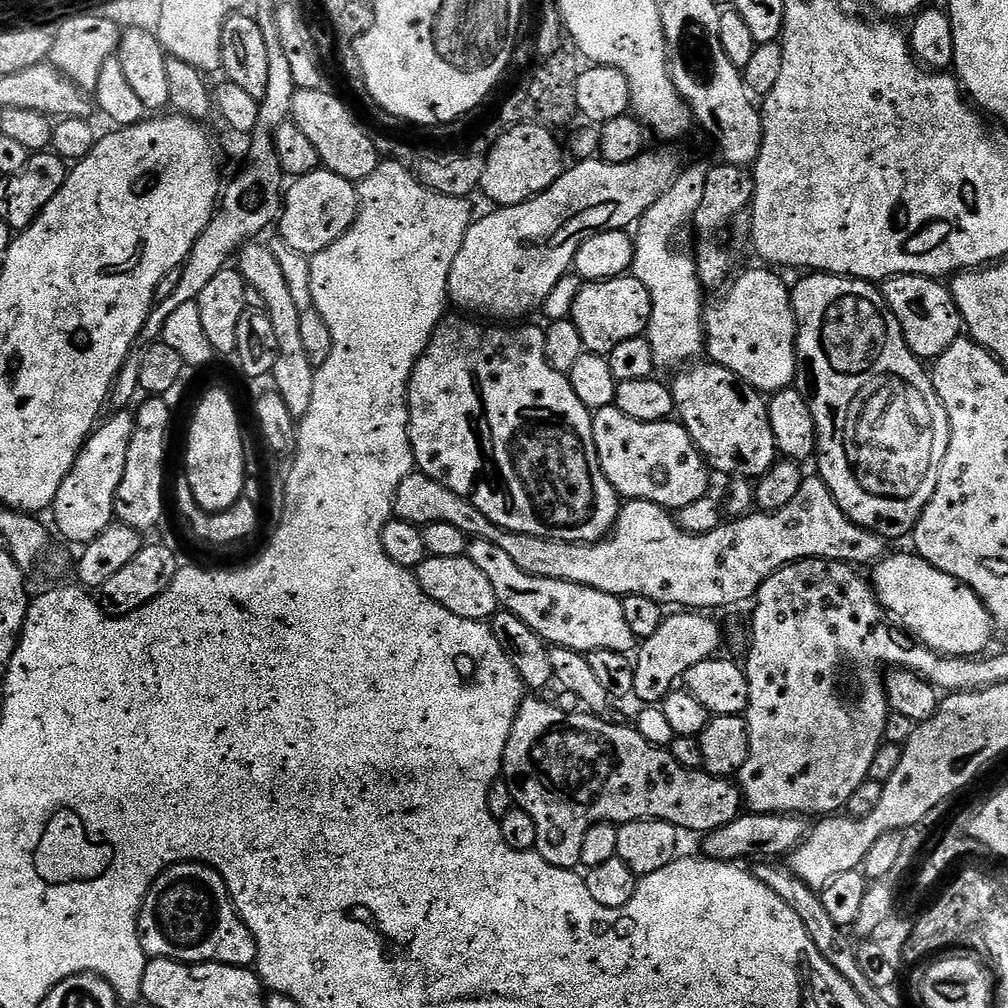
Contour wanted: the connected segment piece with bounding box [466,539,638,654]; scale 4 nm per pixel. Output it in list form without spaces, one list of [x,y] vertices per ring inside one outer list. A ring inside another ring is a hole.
[[[473,539],[466,554],[472,559],[474,566],[478,566],[482,574],[486,574],[490,586],[494,586],[500,608],[522,618],[522,622],[526,622],[530,630],[537,632],[545,644],[585,654],[598,650],[631,653],[637,647],[634,630],[630,630],[630,625],[622,614],[621,597],[574,582],[526,574],[526,570],[518,570],[518,566],[514,566],[514,561],[506,555],[506,550],[485,540]]]

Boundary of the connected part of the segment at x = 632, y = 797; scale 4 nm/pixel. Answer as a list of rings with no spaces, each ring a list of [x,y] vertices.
[[[532,694],[524,699],[520,704],[518,714],[514,718],[514,726],[510,730],[510,738],[506,742],[506,750],[504,751],[502,779],[510,786],[515,807],[522,809],[526,814],[530,814],[530,818],[534,818],[534,830],[538,830],[534,851],[543,860],[550,862],[550,866],[571,868],[573,870],[579,869],[581,867],[580,859],[582,858],[582,838],[586,838],[586,830],[590,830],[590,826],[595,824],[615,824],[619,826],[629,824],[635,820],[661,820],[674,825],[676,829],[683,830],[685,833],[688,831],[707,834],[726,826],[730,822],[734,822],[742,814],[742,805],[745,803],[744,795],[740,792],[739,783],[735,779],[726,776],[711,776],[703,768],[682,766],[672,757],[668,748],[656,748],[653,744],[648,744],[646,738],[642,738],[642,734],[637,732],[635,727],[623,728],[620,724],[611,724],[610,721],[604,720],[608,718],[603,715],[589,714],[584,710],[563,713],[562,710],[556,708],[555,703],[548,701],[547,704],[546,701],[539,700],[536,696],[539,695]]]

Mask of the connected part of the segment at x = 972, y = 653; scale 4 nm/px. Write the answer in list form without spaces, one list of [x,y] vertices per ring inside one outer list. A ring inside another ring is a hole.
[[[909,554],[909,556],[885,555],[871,569],[871,572],[870,583],[877,600],[925,648],[949,658],[954,656],[976,658],[989,651],[988,643],[992,640],[992,632],[994,633],[992,615],[988,613],[987,606],[980,601],[978,594],[974,594],[974,590],[970,590],[970,586],[966,586],[958,578],[954,578],[934,566],[930,566],[930,562],[926,562],[921,556],[915,554]]]

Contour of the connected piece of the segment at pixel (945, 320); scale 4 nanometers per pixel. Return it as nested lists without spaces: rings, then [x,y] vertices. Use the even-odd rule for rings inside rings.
[[[889,276],[882,291],[888,309],[898,318],[910,350],[921,361],[932,362],[962,336],[960,311],[951,291],[939,279],[930,276]]]

